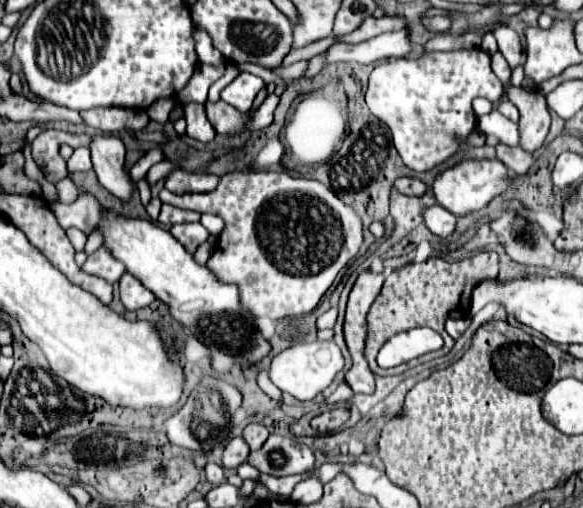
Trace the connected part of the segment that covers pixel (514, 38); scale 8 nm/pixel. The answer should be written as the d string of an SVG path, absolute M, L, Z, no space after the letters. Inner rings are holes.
M498 27L498 29L494 29L494 37L498 41L498 51L510 55L510 57L504 57L508 61L510 69L516 69L526 63L526 57L524 57L526 51L524 51L516 31L512 31L510 27Z

